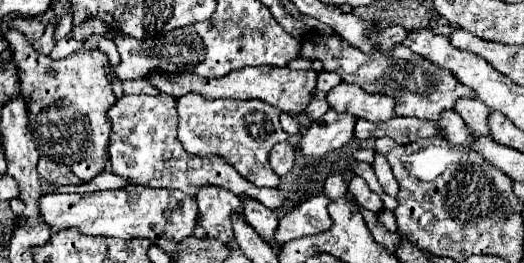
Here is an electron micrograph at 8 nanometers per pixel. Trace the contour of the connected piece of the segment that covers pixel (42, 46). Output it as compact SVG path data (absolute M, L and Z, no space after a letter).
M49 23L46 26L45 33L43 33L43 35L33 43L33 47L37 52L44 55L49 55L52 51L56 44L54 40L56 26L56 23Z

